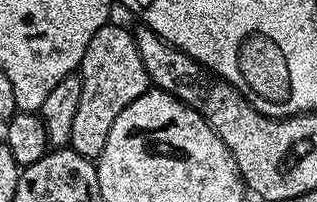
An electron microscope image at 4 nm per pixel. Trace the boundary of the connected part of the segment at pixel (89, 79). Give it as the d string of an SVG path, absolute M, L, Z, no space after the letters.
M106 23L95 37L91 37L91 45L87 45L87 53L83 53L79 68L83 93L79 97L75 122L71 125L69 147L84 159L94 161L103 153L103 145L107 145L107 135L119 113L151 87L147 69L143 69L143 57L139 57L139 49L133 40L133 31L116 27L115 23Z

